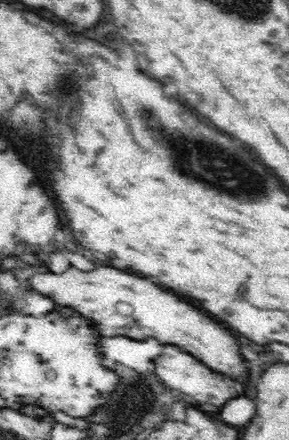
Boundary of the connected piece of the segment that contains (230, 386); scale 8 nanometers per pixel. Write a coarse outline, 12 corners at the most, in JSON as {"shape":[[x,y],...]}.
{"shape":[[174,344],[155,370],[167,388],[214,410],[243,395],[233,377],[209,369]]}

